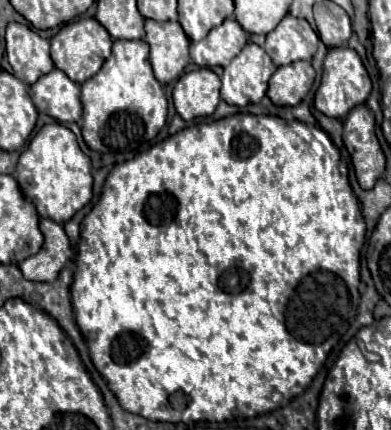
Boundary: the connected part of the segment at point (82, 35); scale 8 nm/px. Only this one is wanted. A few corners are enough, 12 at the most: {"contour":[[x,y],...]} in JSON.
{"contour":[[96,19],[66,23],[52,61],[74,83],[96,75],[111,55]]}

